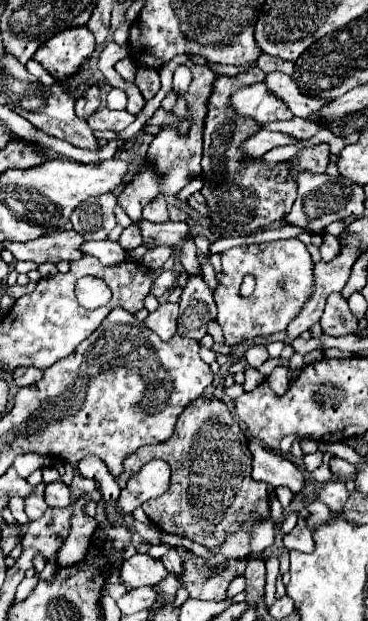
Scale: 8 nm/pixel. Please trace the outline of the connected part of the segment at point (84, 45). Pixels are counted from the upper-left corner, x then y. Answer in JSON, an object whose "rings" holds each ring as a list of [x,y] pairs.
{"rings":[[[83,25],[53,35],[45,45],[41,45],[41,49],[37,49],[33,59],[59,81],[73,75],[91,57],[93,49],[95,37],[89,27]]]}

